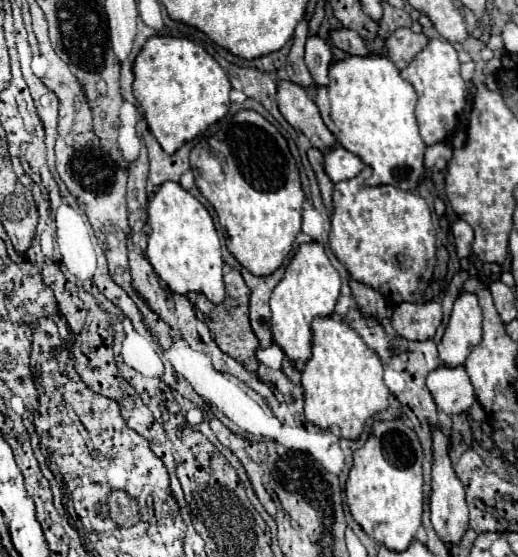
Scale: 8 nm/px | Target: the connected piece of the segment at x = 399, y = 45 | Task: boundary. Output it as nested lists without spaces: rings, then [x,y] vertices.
[[[396,29],[388,39],[388,55],[396,63],[396,67],[404,69],[410,65],[410,61],[426,47],[428,37],[424,33],[412,33],[410,29]]]

